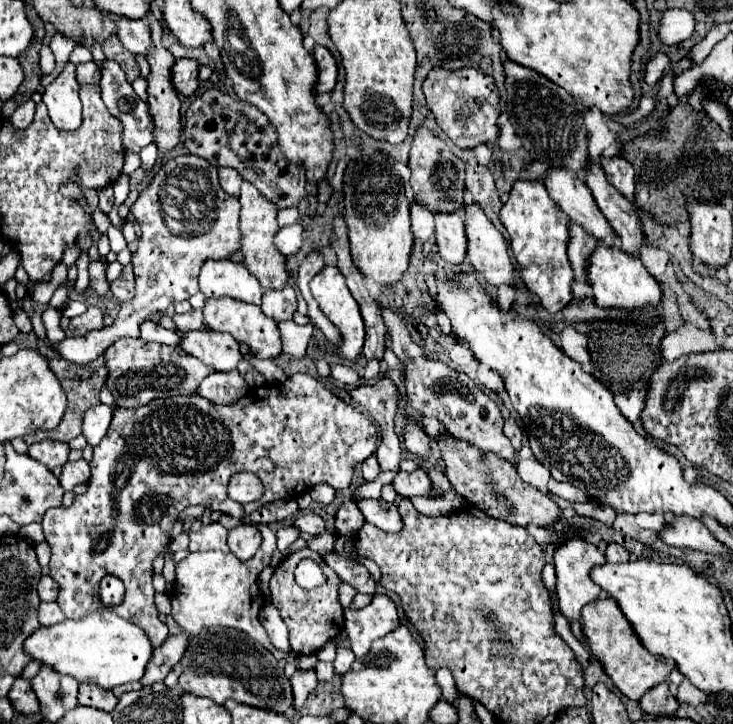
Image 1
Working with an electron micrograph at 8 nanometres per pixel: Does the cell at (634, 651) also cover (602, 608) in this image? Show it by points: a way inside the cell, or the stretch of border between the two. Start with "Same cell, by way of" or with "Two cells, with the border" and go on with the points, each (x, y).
Same cell, by way of (635, 646), (622, 637)

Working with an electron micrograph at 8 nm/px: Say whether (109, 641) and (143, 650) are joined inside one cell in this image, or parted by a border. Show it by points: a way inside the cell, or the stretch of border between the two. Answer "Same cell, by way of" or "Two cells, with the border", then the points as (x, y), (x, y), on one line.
Same cell, by way of (126, 646)

